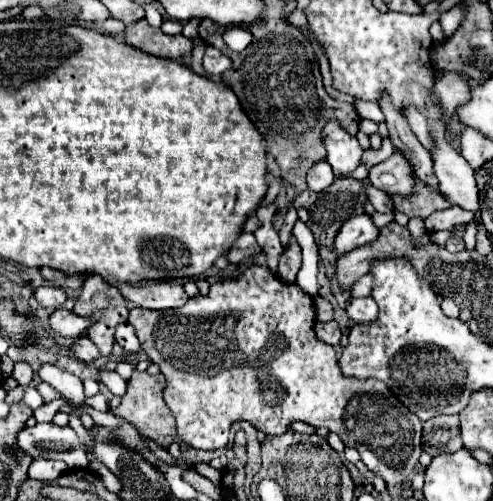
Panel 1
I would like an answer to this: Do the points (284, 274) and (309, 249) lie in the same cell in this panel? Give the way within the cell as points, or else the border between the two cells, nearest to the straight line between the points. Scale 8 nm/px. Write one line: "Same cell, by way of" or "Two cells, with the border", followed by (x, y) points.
Two cells, with the border (292, 232), (300, 245), (302, 257), (302, 265), (296, 276), (295, 283)

